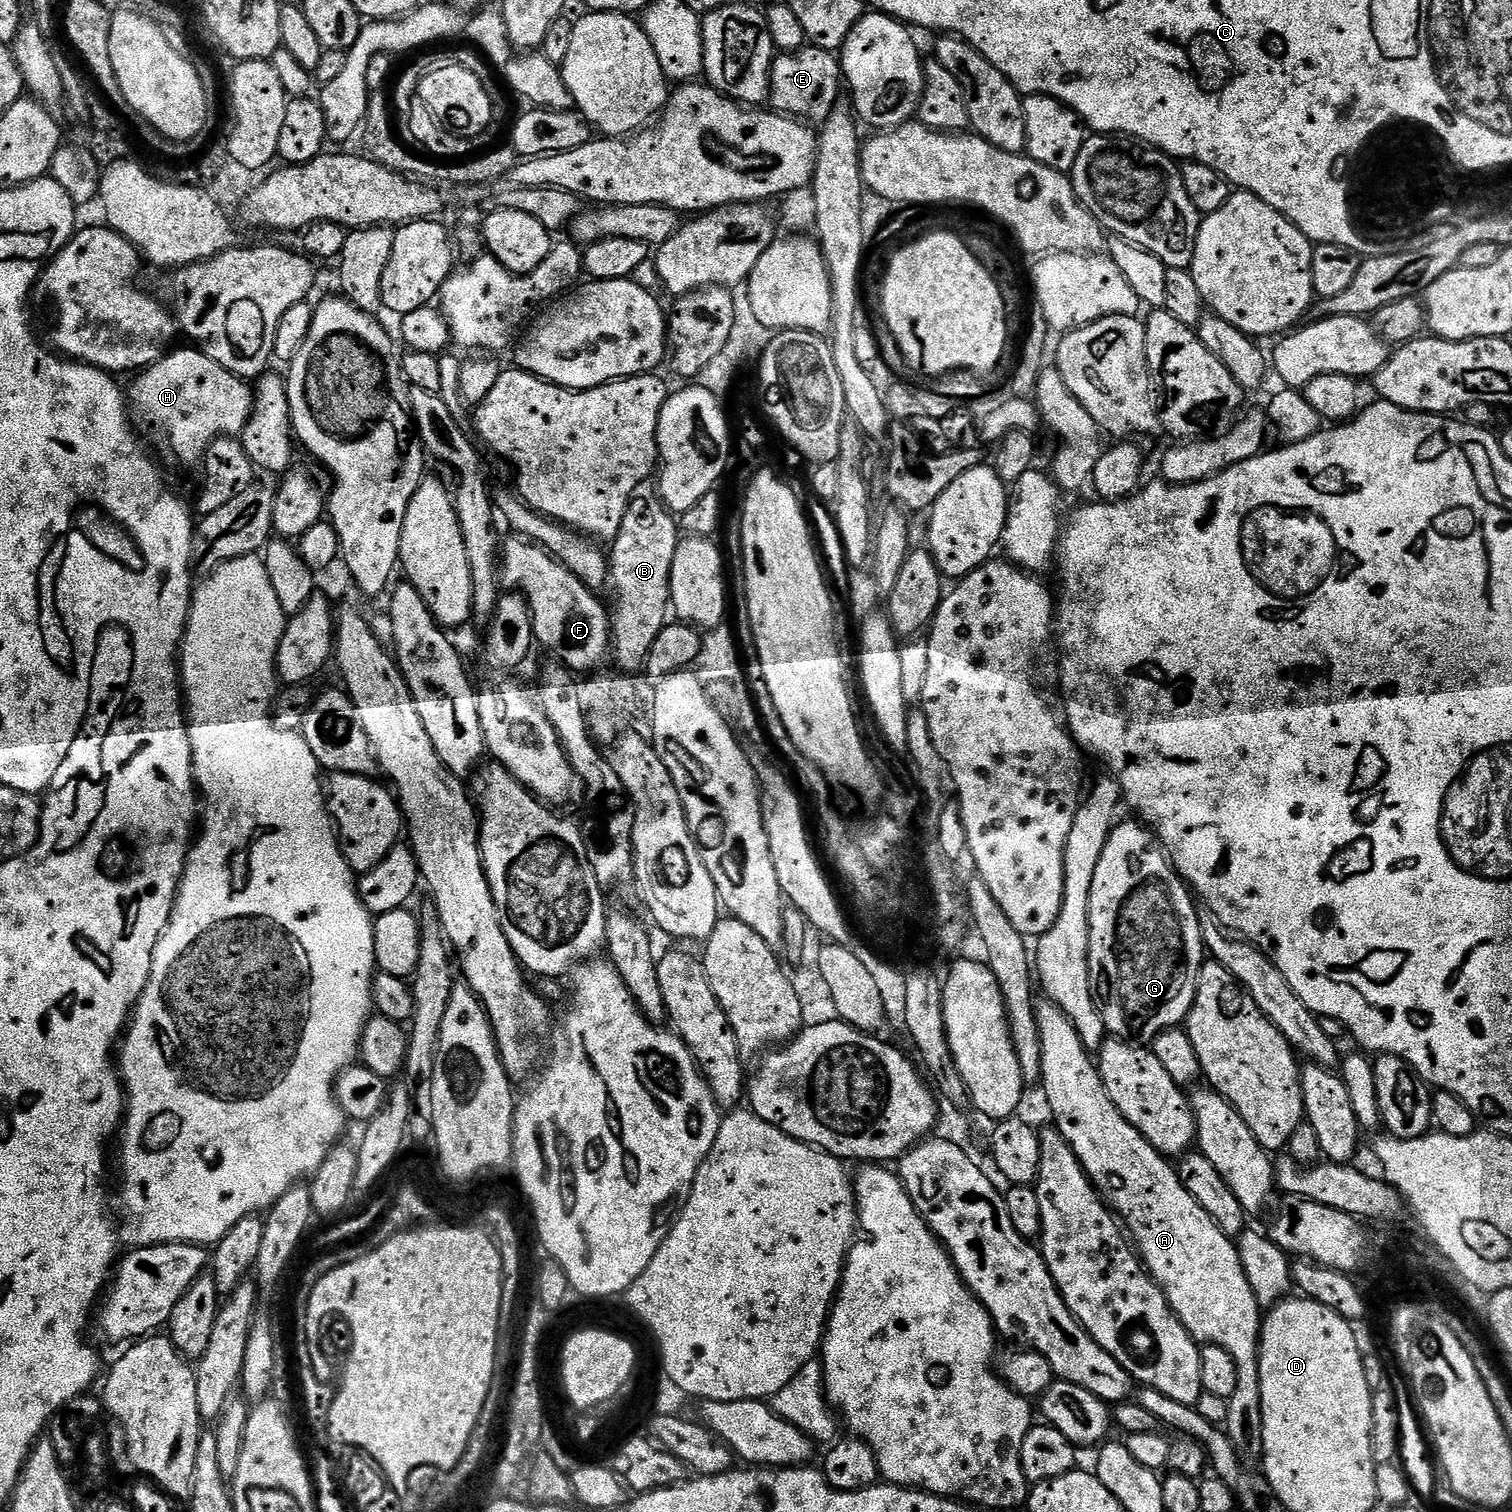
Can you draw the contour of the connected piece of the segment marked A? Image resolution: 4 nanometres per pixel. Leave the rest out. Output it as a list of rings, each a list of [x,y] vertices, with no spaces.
[[[1040,1002],[1036,1006],[1036,1021],[1038,1022],[1038,1030],[1040,1031],[1040,1041],[1042,1042],[1042,1078],[1040,1079],[1040,1084],[1042,1085],[1042,1089],[1044,1088],[1045,1098],[1048,1099],[1048,1108],[1052,1111],[1053,1121],[1051,1120],[1051,1123],[1059,1129],[1061,1135],[1064,1136],[1065,1142],[1071,1146],[1078,1158],[1078,1162],[1082,1165],[1084,1171],[1088,1173],[1089,1178],[1096,1185],[1100,1195],[1104,1197],[1108,1207],[1122,1221],[1123,1227],[1126,1229],[1127,1235],[1136,1249],[1136,1255],[1144,1261],[1144,1266],[1148,1269],[1148,1273],[1151,1274],[1157,1286],[1166,1294],[1166,1298],[1170,1302],[1174,1314],[1182,1322],[1182,1326],[1186,1326],[1186,1330],[1197,1344],[1201,1346],[1213,1344],[1222,1350],[1226,1350],[1230,1354],[1230,1358],[1234,1358],[1234,1366],[1238,1366],[1238,1387],[1235,1388],[1232,1399],[1228,1401],[1226,1431],[1229,1439],[1233,1442],[1233,1446],[1236,1447],[1237,1454],[1241,1458],[1259,1461],[1264,1454],[1264,1439],[1262,1438],[1262,1382],[1260,1381],[1262,1309],[1260,1303],[1254,1298],[1254,1290],[1250,1290],[1250,1282],[1246,1282],[1246,1270],[1242,1270],[1239,1247],[1234,1243],[1233,1237],[1227,1236],[1212,1221],[1210,1214],[1206,1214],[1206,1210],[1202,1210],[1202,1206],[1198,1206],[1198,1202],[1190,1194],[1190,1190],[1186,1190],[1186,1186],[1182,1186],[1179,1171],[1173,1165],[1171,1168],[1168,1165],[1171,1163],[1154,1146],[1150,1146],[1150,1142],[1146,1142],[1144,1135],[1138,1130],[1134,1130],[1134,1126],[1130,1126],[1130,1122],[1126,1122],[1126,1118],[1118,1110],[1118,1106],[1114,1106],[1110,1094],[1106,1094],[1106,1086],[1100,1077],[1100,1070],[1093,1053],[1088,1052],[1086,1046],[1082,1046],[1082,1038],[1078,1038],[1078,1030],[1074,1030],[1074,1024],[1070,1022],[1070,1018],[1066,1018],[1066,1014],[1062,1014],[1062,1010],[1057,1004]]]

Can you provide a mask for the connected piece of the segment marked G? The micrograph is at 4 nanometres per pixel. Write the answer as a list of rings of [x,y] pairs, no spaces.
[[[1117,823],[1113,827],[1102,858],[1098,858],[1098,870],[1094,870],[1094,886],[1090,886],[1088,973],[1105,1033],[1117,1040],[1151,1042],[1166,1029],[1179,1028],[1187,1021],[1200,968],[1206,963],[1206,949],[1200,937],[1200,916],[1193,893],[1176,873],[1160,841],[1143,823],[1135,823]]]

